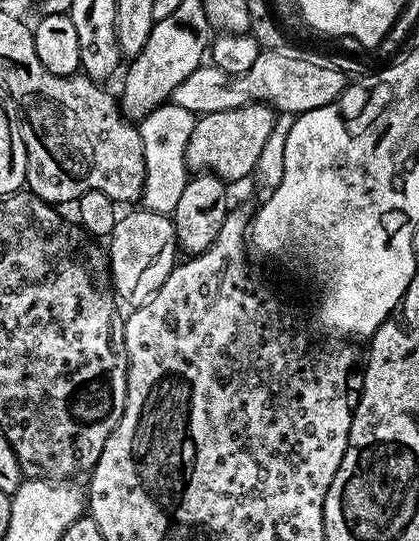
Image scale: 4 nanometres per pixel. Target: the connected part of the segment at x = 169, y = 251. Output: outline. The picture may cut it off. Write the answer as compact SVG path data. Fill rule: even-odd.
M138 207L138 212L129 212L118 215L115 222L115 230L107 238L107 276L113 279L112 291L118 301L126 300L129 306L145 304L157 291L163 282L167 282L167 274L176 268L179 263L179 249L177 246L177 235L173 225L172 215L164 212L150 212L148 208Z

